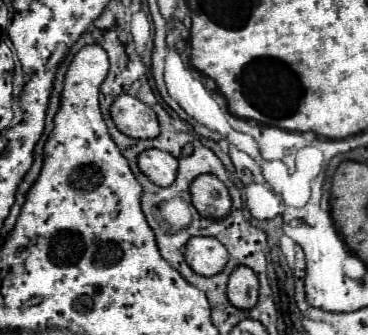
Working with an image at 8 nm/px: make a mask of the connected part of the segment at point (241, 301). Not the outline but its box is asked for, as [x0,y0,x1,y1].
[227,266,259,310]

